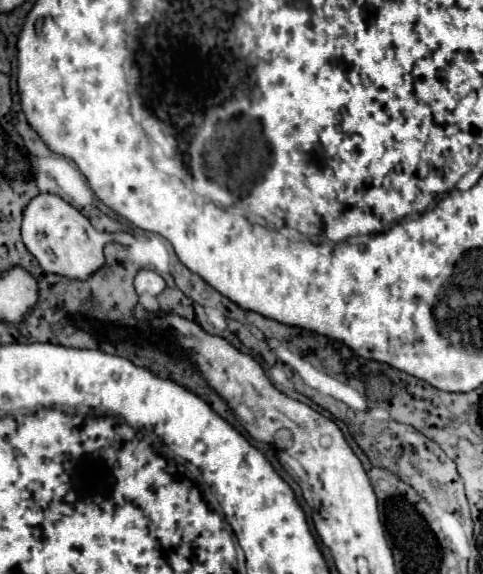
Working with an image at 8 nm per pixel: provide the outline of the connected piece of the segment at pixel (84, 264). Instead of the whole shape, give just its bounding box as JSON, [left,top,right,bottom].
[22,195,108,279]

